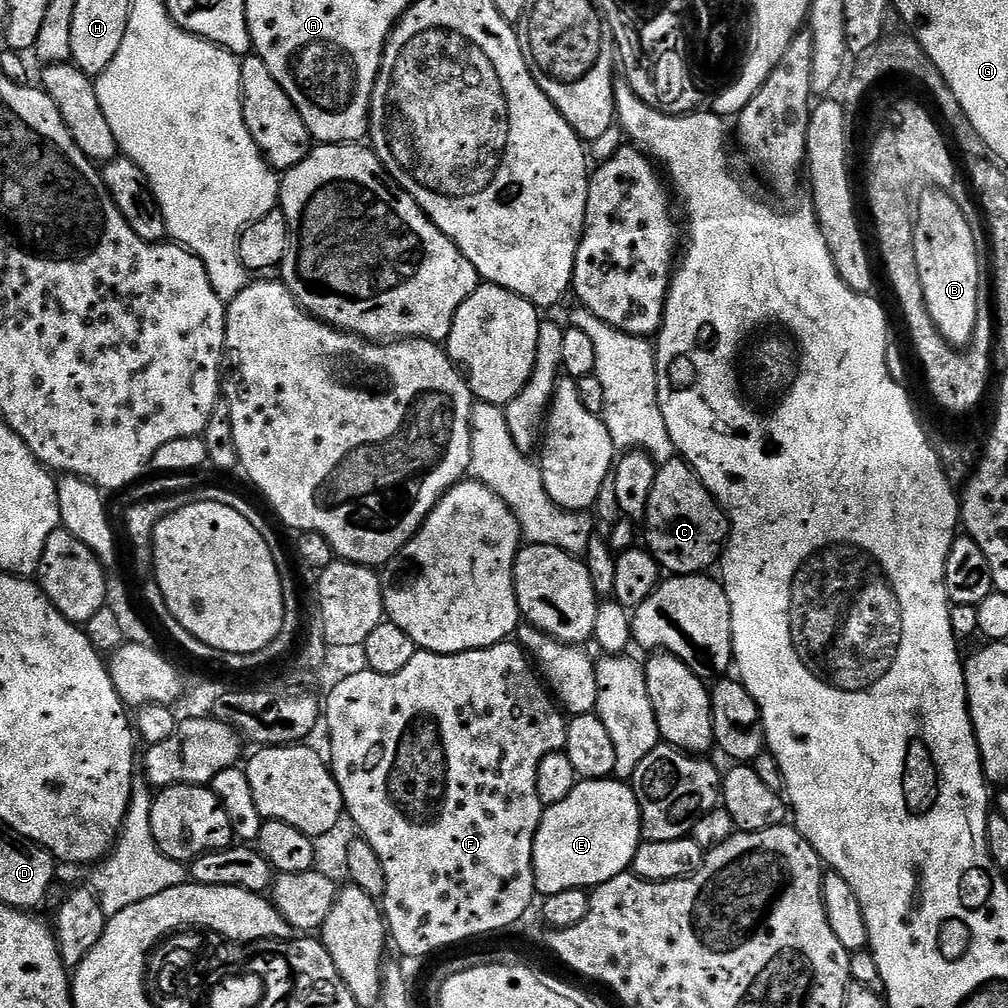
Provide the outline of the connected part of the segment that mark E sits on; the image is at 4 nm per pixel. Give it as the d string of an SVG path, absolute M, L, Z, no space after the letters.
M615 778L580 780L574 790L570 790L570 794L562 798L562 802L547 805L544 816L540 819L532 851L532 869L537 893L545 897L575 888L591 890L599 884L610 882L610 878L625 875L632 867L632 859L640 843L640 807L631 783Z

